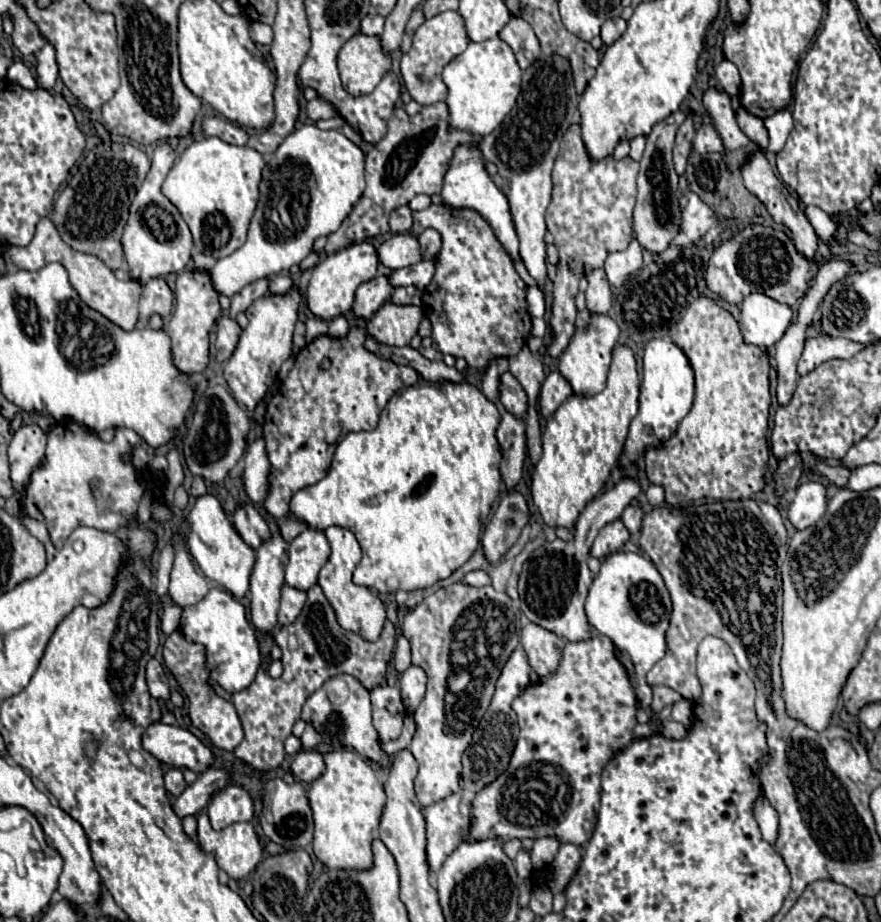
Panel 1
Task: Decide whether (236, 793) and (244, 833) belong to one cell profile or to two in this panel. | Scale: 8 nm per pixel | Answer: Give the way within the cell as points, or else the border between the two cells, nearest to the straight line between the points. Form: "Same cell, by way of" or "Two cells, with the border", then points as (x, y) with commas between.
Two cells, with the border (205, 811), (209, 816), (213, 829), (216, 829), (217, 831), (224, 829), (225, 827), (227, 827), (227, 825), (231, 825), (231, 823), (253, 822)

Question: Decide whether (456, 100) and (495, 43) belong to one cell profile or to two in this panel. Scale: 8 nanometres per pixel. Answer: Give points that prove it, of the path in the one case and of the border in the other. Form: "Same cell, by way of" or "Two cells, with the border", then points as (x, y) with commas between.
Same cell, by way of (475, 91)

